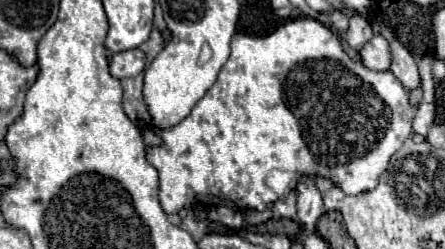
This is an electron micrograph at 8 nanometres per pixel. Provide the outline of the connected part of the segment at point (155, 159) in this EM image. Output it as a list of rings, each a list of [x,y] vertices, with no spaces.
[[[313,18],[289,20],[267,36],[236,32],[233,40],[231,40],[229,60],[221,68],[221,76],[217,78],[213,88],[193,106],[191,114],[183,122],[179,122],[177,126],[173,126],[169,130],[155,130],[163,138],[163,146],[149,148],[147,150],[147,160],[159,172],[159,202],[161,202],[165,214],[177,214],[185,204],[195,204],[195,202],[201,202],[204,206],[225,205],[235,210],[265,210],[275,202],[275,198],[282,199],[294,190],[296,183],[303,174],[331,178],[333,184],[337,184],[345,194],[359,194],[359,192],[373,190],[379,182],[379,176],[387,170],[389,158],[399,150],[399,146],[411,134],[411,122],[417,114],[417,106],[411,106],[409,94],[411,92],[401,84],[401,80],[391,70],[375,72],[375,70],[365,68],[361,62],[353,62],[343,52],[335,32],[329,30],[327,26],[323,26],[319,20],[313,20]]]

